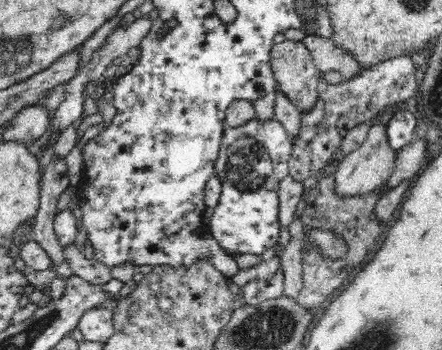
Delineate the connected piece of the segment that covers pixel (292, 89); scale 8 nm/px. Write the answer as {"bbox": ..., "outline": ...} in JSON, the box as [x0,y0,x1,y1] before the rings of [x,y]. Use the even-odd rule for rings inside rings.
{"bbox":[270,41,322,113],"outline":[[[283,41],[273,45],[270,63],[276,90],[285,95],[301,113],[311,110],[319,100],[322,85],[310,49],[301,41]]]}

